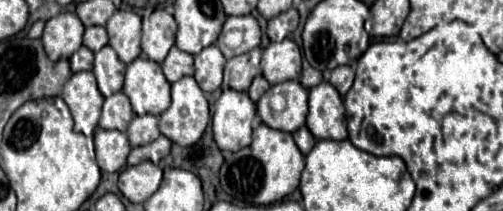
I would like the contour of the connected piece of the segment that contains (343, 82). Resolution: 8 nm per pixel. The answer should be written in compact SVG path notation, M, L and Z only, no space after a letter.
M342 65L342 67L338 67L338 69L332 71L330 83L338 89L340 95L348 93L348 89L352 87L352 81L354 81L354 71L348 65Z

